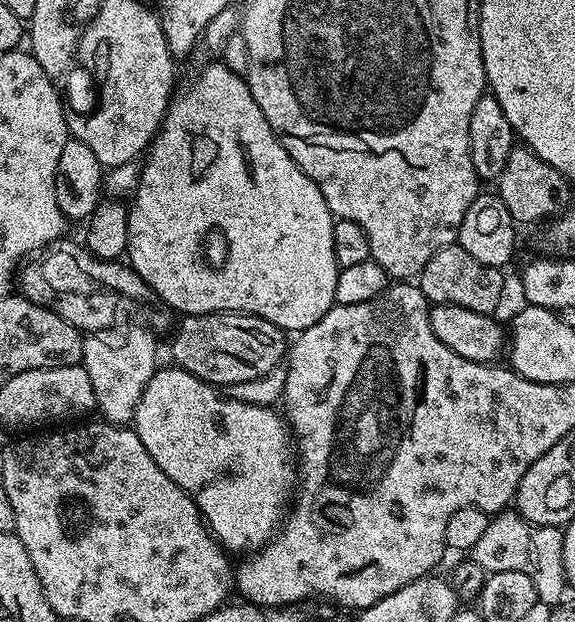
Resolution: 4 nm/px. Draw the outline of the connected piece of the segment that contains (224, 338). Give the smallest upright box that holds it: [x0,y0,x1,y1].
[172,314,285,388]

